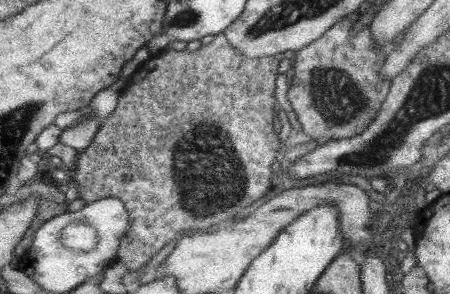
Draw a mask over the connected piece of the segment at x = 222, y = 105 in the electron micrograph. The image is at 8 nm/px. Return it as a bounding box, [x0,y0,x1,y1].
[70,33,282,272]

